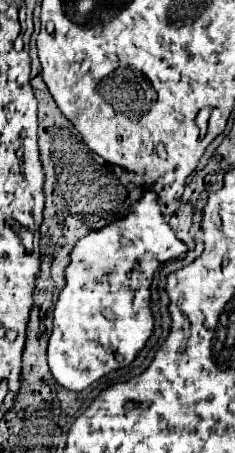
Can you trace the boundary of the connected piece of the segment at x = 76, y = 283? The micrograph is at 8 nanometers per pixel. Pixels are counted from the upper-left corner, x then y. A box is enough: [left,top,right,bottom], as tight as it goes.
[48,191,186,391]

